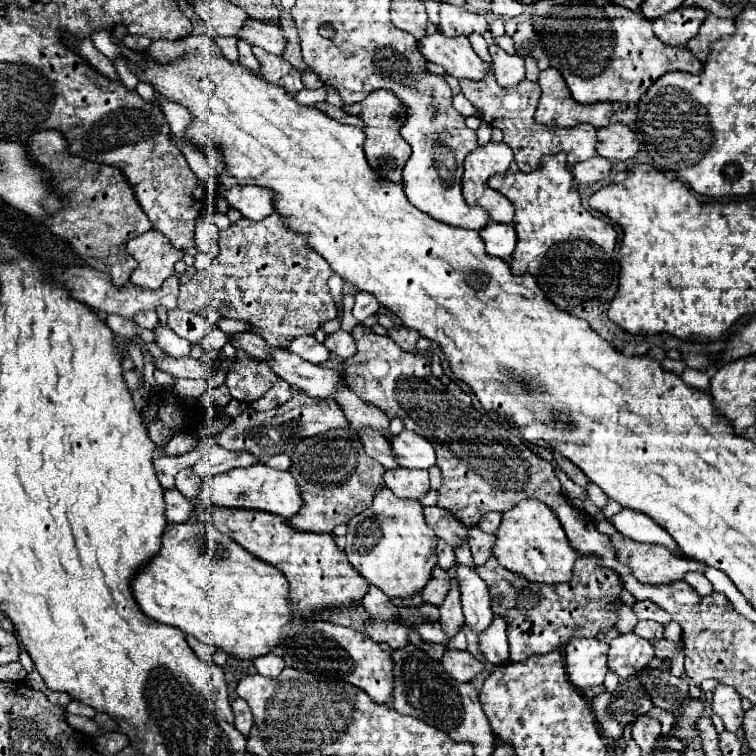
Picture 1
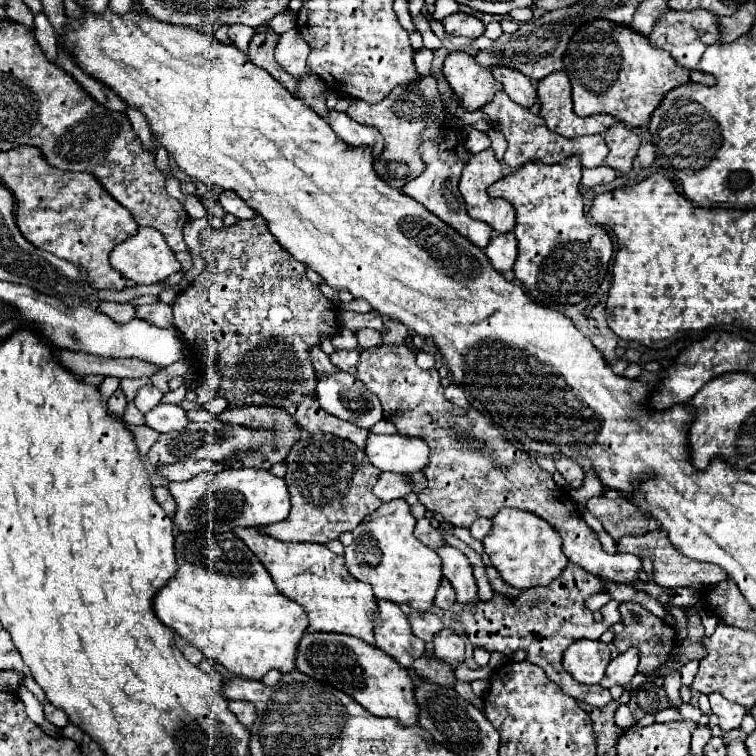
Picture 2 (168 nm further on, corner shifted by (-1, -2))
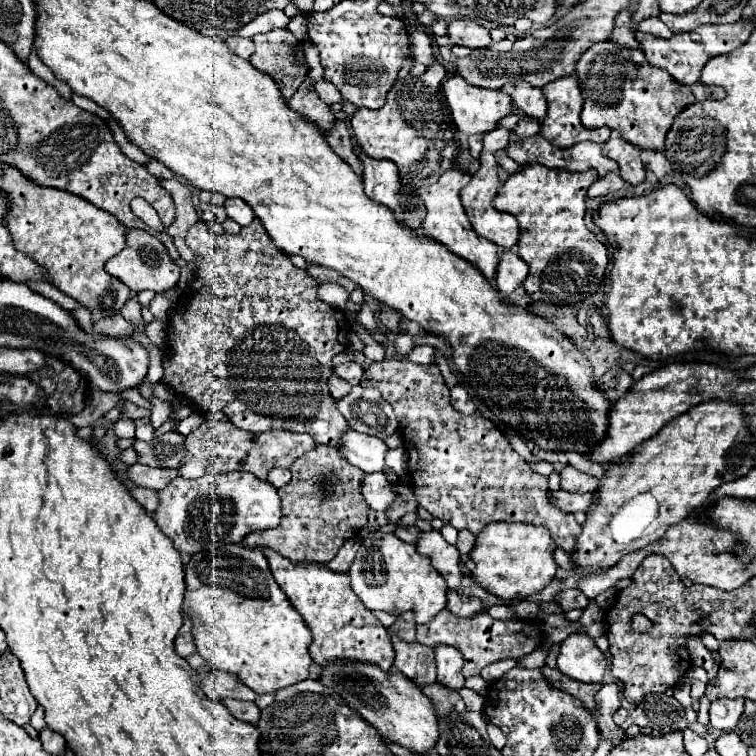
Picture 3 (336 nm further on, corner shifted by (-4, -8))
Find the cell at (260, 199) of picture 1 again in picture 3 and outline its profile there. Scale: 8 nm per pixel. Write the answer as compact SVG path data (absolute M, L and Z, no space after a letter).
M226 199L224 209L228 213L230 219L234 219L238 225L250 225L250 221L254 221L254 211L242 201L242 199Z

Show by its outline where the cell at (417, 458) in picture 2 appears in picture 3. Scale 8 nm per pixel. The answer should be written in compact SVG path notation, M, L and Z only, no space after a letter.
M348 431L344 437L344 445L340 447L342 457L346 457L352 465L360 467L364 473L378 473L386 469L386 453L388 445L372 435L362 435L356 431Z

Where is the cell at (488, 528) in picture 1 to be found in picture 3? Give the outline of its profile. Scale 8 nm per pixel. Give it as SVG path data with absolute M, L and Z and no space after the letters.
M462 529L462 531L458 533L458 543L456 543L456 547L458 547L460 553L470 553L470 551L474 549L474 543L476 543L476 535L474 535L474 533L470 533L470 531L466 531L466 529Z

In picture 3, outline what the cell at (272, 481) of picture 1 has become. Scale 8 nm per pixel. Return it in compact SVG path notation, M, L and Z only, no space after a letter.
M230 471L230 473L216 473L216 475L204 475L200 479L184 479L172 481L166 489L158 491L160 505L154 513L154 519L162 533L166 533L174 547L180 553L198 553L206 549L206 543L210 547L222 547L228 543L238 543L242 537L254 531L272 529L282 521L282 501L278 495L278 489L270 485L268 481L262 481L246 471Z

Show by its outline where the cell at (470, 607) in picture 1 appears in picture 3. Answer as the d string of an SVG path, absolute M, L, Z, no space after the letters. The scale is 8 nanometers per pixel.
M424 531L420 535L420 541L416 543L418 551L422 551L422 555L432 557L432 565L434 569L438 569L438 573L444 575L446 583L450 589L460 593L460 587L464 583L464 573L460 569L460 553L454 545L446 543L446 539L440 535L440 531Z

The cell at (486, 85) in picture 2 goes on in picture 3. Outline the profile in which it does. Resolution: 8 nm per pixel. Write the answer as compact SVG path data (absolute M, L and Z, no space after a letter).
M452 75L444 81L442 85L444 97L450 105L452 111L452 119L456 123L456 127L466 133L466 135L474 135L474 133L488 133L492 129L496 129L496 123L506 117L510 113L510 95L506 95L504 91L494 91L494 89L482 89L476 85L470 85L464 77L460 75Z

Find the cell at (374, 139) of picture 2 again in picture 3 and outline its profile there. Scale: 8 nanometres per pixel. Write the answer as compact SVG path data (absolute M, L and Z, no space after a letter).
M356 149L358 159L364 167L364 191L370 199L388 205L396 219L402 221L404 225L416 229L422 225L422 217L424 217L424 209L422 209L422 201L412 195L410 189L400 189L400 181L398 181L398 169L392 161L386 159L374 159L368 157L362 149Z

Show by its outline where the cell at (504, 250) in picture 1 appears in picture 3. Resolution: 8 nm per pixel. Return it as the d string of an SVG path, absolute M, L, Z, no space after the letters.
M504 249L498 261L498 269L496 269L496 287L498 291L508 297L528 275L528 265L510 249Z

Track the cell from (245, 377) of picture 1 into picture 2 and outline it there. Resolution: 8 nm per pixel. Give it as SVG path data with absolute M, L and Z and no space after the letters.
M261 215L249 221L237 221L231 227L223 225L221 229L205 229L201 243L205 267L203 273L177 295L173 303L173 327L183 333L191 347L191 355L197 361L209 363L213 357L217 357L217 367L223 377L217 395L225 397L231 407L283 407L307 433L331 433L335 437L353 441L359 449L365 449L369 431L323 411L315 399L317 373L311 367L311 347L321 345L323 335L331 339L339 331L339 321L335 305L319 291L317 285L307 279L305 265L283 251L283 247L267 231L267 223L261 219Z

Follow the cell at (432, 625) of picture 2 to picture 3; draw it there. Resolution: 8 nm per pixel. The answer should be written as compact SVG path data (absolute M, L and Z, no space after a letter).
M410 611L408 613L402 613L388 631L398 633L404 641L416 641L416 621L414 621L414 613L410 613Z

